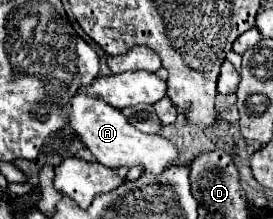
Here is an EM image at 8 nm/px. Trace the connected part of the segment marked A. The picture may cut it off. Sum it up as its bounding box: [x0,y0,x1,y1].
[62,93,178,175]

